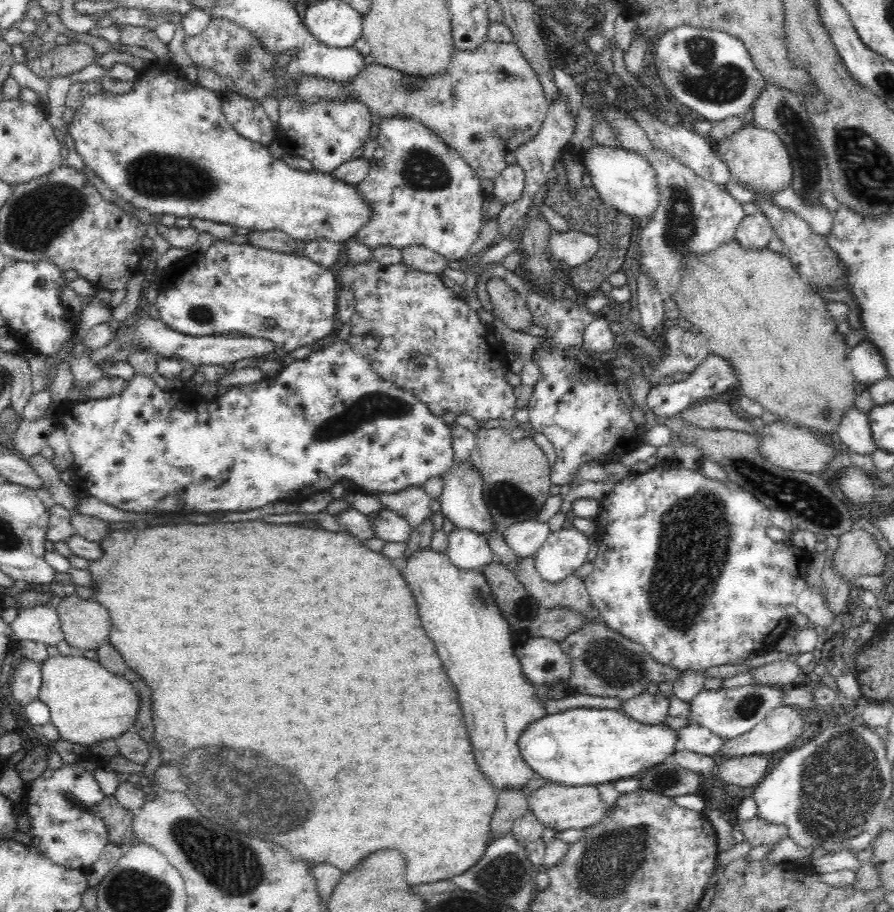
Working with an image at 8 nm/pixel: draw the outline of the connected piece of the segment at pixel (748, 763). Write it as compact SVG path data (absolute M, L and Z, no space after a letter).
M752 755L725 759L716 771L724 784L744 788L759 783L770 767L764 756Z

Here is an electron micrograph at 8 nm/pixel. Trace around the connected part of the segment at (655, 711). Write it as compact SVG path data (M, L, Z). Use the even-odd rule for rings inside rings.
M642 692L619 706L619 711L638 724L656 726L662 724L667 715L668 700L659 693L655 696Z

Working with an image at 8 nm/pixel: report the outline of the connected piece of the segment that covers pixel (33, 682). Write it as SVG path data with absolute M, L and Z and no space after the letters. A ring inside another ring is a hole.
M20 659L13 666L9 679L10 696L16 704L28 706L37 699L41 685L41 665L30 659Z

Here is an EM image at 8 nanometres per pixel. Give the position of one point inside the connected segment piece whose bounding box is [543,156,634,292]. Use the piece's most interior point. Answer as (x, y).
(586, 212)

